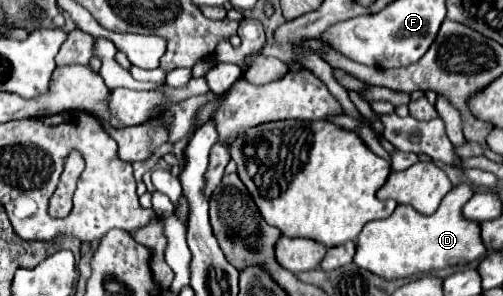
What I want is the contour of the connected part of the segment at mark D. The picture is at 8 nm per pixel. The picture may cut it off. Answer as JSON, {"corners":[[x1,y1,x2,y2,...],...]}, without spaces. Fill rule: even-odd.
{"corners":[[459,182,457,186,451,188,451,192,443,198,437,212,431,216,419,214,413,206,399,204,389,218,365,224,365,228,357,236,355,262,361,268,385,280,395,280,413,274,441,270,447,266,465,266,473,260,479,260,487,252,479,236,481,224,467,220,461,212,471,196,473,186,467,182]]}

